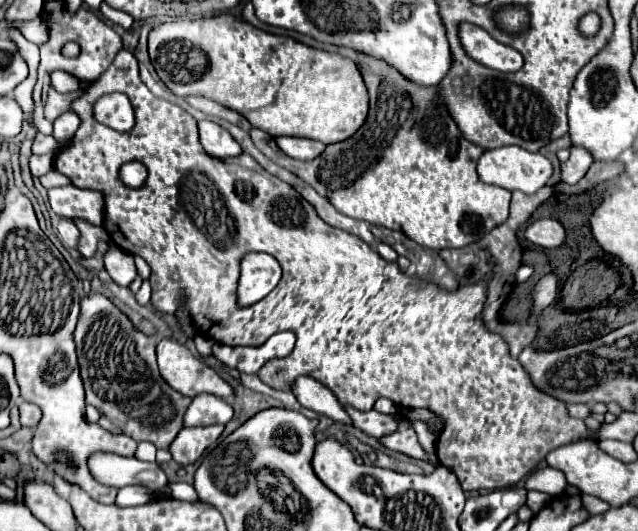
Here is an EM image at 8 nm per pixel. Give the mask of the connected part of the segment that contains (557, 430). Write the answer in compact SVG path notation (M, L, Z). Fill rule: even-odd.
M121 49L112 61L112 65L108 67L106 73L102 73L102 77L98 81L94 81L86 93L76 99L72 103L72 111L76 111L82 119L82 125L80 129L76 131L74 135L74 141L70 147L62 149L54 161L54 167L56 171L64 173L76 187L82 187L82 189L100 189L106 193L106 223L104 227L112 227L116 231L110 231L110 233L118 233L118 235L110 235L114 239L114 243L118 243L122 249L126 247L128 253L132 255L142 255L146 259L146 263L152 267L152 275L150 275L150 281L152 281L152 305L158 309L158 311L164 311L164 313L174 313L176 307L178 307L178 299L182 293L188 295L188 307L190 307L190 313L192 313L192 323L196 329L202 329L198 331L200 335L204 337L212 337L214 341L219 343L235 346L259 346L263 344L268 337L272 337L274 333L278 331L294 331L298 341L296 341L296 347L294 351L284 358L273 358L265 363L257 375L264 383L274 387L274 389L290 389L290 383L300 377L300 375L310 375L314 377L316 381L320 381L322 385L326 385L328 389L334 391L334 395L338 397L338 401L342 405L352 405L360 411L370 411L374 401L378 397L386 397L390 401L394 401L396 405L404 407L404 409L430 409L434 415L438 415L442 421L444 421L444 428L439 434L436 443L436 453L438 453L438 461L440 465L448 467L450 471L456 473L460 485L464 491L478 491L478 489L488 489L488 491L496 491L496 489L504 489L504 487L510 487L510 485L516 485L518 481L522 481L530 471L536 469L536 465L548 455L548 451L560 447L560 445L566 445L566 443L572 443L572 441L580 441L580 439L586 439L588 437L588 431L586 431L586 425L582 419L574 419L566 413L566 403L564 401L558 401L538 389L534 389L526 369L522 369L522 363L518 359L514 359L508 351L508 345L506 341L488 331L484 321L482 321L482 309L484 309L484 303L486 303L486 293L488 293L488 285L494 277L494 273L488 273L482 281L474 283L474 285L466 285L466 287L460 287L456 291L444 291L440 285L434 285L430 281L422 281L420 277L408 277L406 273L400 271L398 263L390 263L386 259L382 259L366 241L362 241L358 235L352 235L352 233L346 233L344 229L334 229L332 225L326 225L326 221L322 221L316 213L316 209L306 201L302 199L302 195L288 183L284 183L282 179L270 175L268 171L264 171L258 161L254 161L248 153L240 153L238 157L230 157L228 163L222 163L220 159L214 159L210 157L200 139L198 139L198 127L196 127L196 119L186 113L184 109L180 109L178 105L166 101L166 99L160 99L160 97L154 97L146 85L140 81L138 77L138 60L134 55L126 49ZM114 91L122 91L126 94L132 107L134 107L134 115L136 115L136 125L126 131L126 133L120 133L120 131L114 131L110 127L104 127L102 123L98 123L94 119L94 113L92 113L92 107L96 103L98 97L106 95L108 93L114 93ZM128 161L140 161L146 169L148 169L148 177L142 185L142 189L126 189L126 185L122 185L122 181L118 181L118 169L128 163ZM250 251L264 251L268 255L272 255L280 267L282 267L282 281L278 283L276 289L272 289L264 299L256 301L254 305L248 305L248 307L238 307L238 297L236 297L236 289L238 289L238 263L242 261L244 255L248 255Z

